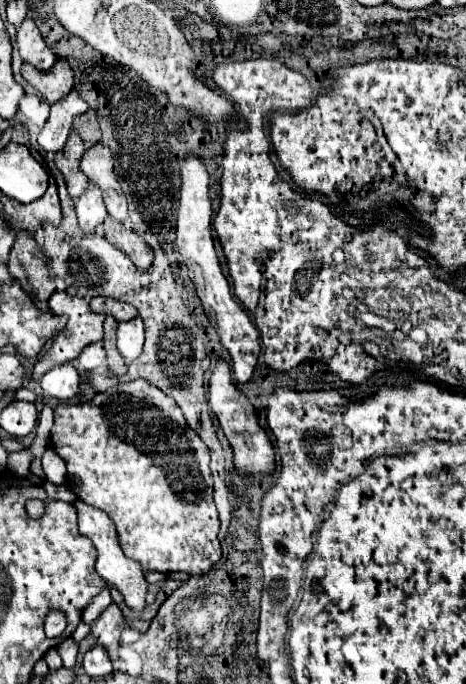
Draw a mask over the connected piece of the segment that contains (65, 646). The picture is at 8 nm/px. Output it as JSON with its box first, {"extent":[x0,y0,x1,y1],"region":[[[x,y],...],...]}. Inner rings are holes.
{"extent":[59,638,77,668],"region":[[[67,638],[59,644],[59,654],[63,658],[63,666],[65,668],[73,668],[75,662],[77,662],[77,642],[73,638]]]}

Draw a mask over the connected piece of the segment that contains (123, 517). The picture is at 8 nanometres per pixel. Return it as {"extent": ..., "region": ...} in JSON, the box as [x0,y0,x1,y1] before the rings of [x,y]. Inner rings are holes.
{"extent":[51,380,221,576],"region":[[[133,380],[119,386],[117,392],[97,394],[83,404],[59,404],[55,408],[51,442],[55,452],[67,462],[67,486],[79,500],[109,514],[117,526],[125,556],[137,560],[145,572],[187,572],[189,576],[201,576],[221,560],[209,448],[189,428],[175,400],[159,388],[145,380]]]}

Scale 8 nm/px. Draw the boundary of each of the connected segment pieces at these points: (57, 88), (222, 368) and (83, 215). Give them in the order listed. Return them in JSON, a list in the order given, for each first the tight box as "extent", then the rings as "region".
[{"extent":[21,58,75,104],"region":[[[59,58],[53,64],[53,68],[49,68],[47,72],[41,72],[41,70],[33,68],[31,64],[23,64],[21,74],[31,86],[35,86],[35,90],[41,92],[41,96],[49,104],[53,104],[53,102],[61,100],[63,96],[67,96],[71,92],[73,84],[75,84],[73,70],[67,64],[67,60],[63,60],[63,58]]]},{"extent":[209,360,275,476],"region":[[[215,360],[211,378],[209,378],[209,404],[215,416],[221,422],[225,438],[233,448],[233,462],[241,476],[257,476],[257,474],[273,474],[275,472],[275,452],[265,434],[265,430],[257,422],[255,408],[251,402],[235,388],[231,382],[231,370],[225,360]]]},{"extent":[75,186,107,230],"region":[[[89,186],[77,200],[75,200],[75,212],[79,218],[81,228],[93,230],[107,218],[107,210],[103,204],[103,190],[97,186]]]}]

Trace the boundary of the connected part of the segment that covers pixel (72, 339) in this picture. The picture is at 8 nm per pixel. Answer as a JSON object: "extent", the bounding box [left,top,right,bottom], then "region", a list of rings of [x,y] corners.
{"extent":[31,292,105,382],"region":[[[55,292],[51,298],[49,298],[49,308],[55,312],[55,314],[65,314],[69,316],[69,322],[65,326],[63,332],[59,332],[55,338],[53,338],[53,346],[49,350],[47,356],[43,356],[35,368],[33,368],[33,374],[31,378],[37,382],[47,370],[51,370],[53,366],[59,366],[59,364],[65,364],[65,362],[71,362],[75,360],[81,350],[97,340],[103,340],[103,320],[105,320],[105,314],[95,314],[89,306],[87,300],[79,298],[79,296],[69,296],[67,292]]]}

